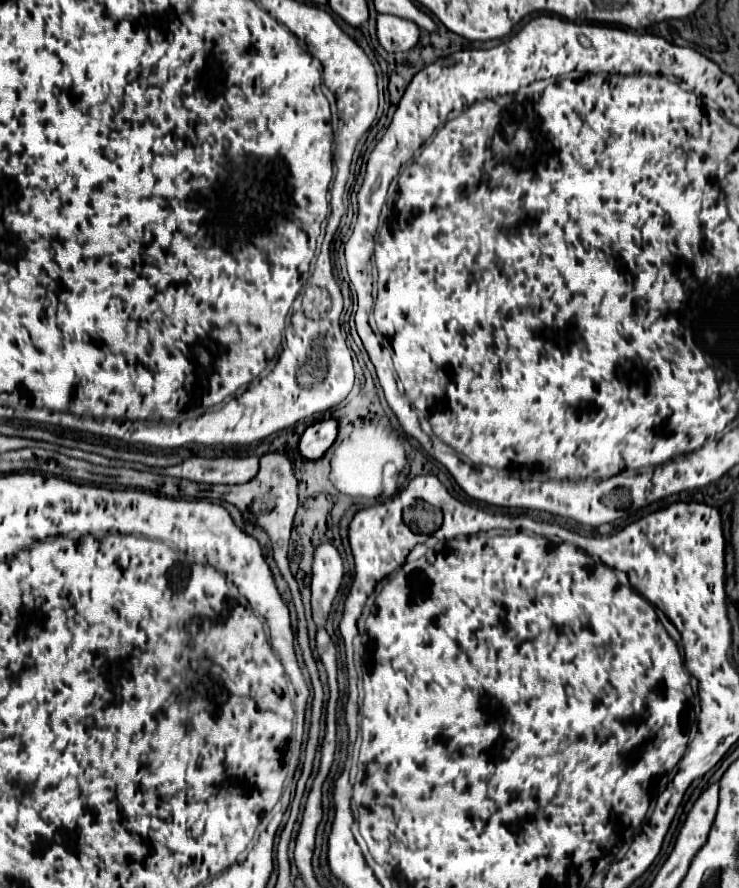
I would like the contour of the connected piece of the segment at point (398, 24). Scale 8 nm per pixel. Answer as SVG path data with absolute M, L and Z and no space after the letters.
M391 14L377 16L377 38L387 52L411 50L419 40L419 26Z

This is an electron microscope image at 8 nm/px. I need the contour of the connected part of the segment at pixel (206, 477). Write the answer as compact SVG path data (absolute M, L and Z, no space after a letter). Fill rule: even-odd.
M192 456L171 468L153 468L153 472L207 484L245 484L259 472L259 456Z

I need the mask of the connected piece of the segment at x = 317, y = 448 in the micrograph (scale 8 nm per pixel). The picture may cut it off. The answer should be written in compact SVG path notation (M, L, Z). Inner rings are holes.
M325 418L313 426L309 426L299 442L299 452L303 458L307 460L317 460L321 458L327 448L331 448L331 444L337 438L337 420L333 418Z

